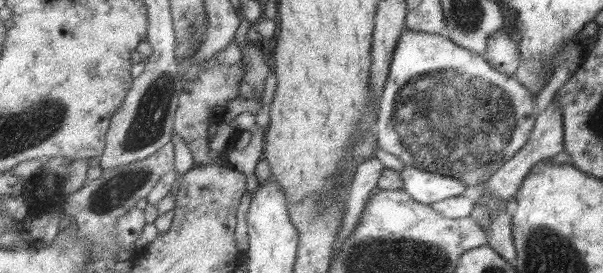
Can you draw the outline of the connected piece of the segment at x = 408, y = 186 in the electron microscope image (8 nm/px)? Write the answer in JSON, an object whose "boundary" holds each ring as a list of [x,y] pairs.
{"boundary":[[[404,166],[400,174],[404,179],[404,190],[419,203],[431,205],[448,197],[461,196],[465,191],[465,184],[460,179],[416,170],[412,166]]]}

